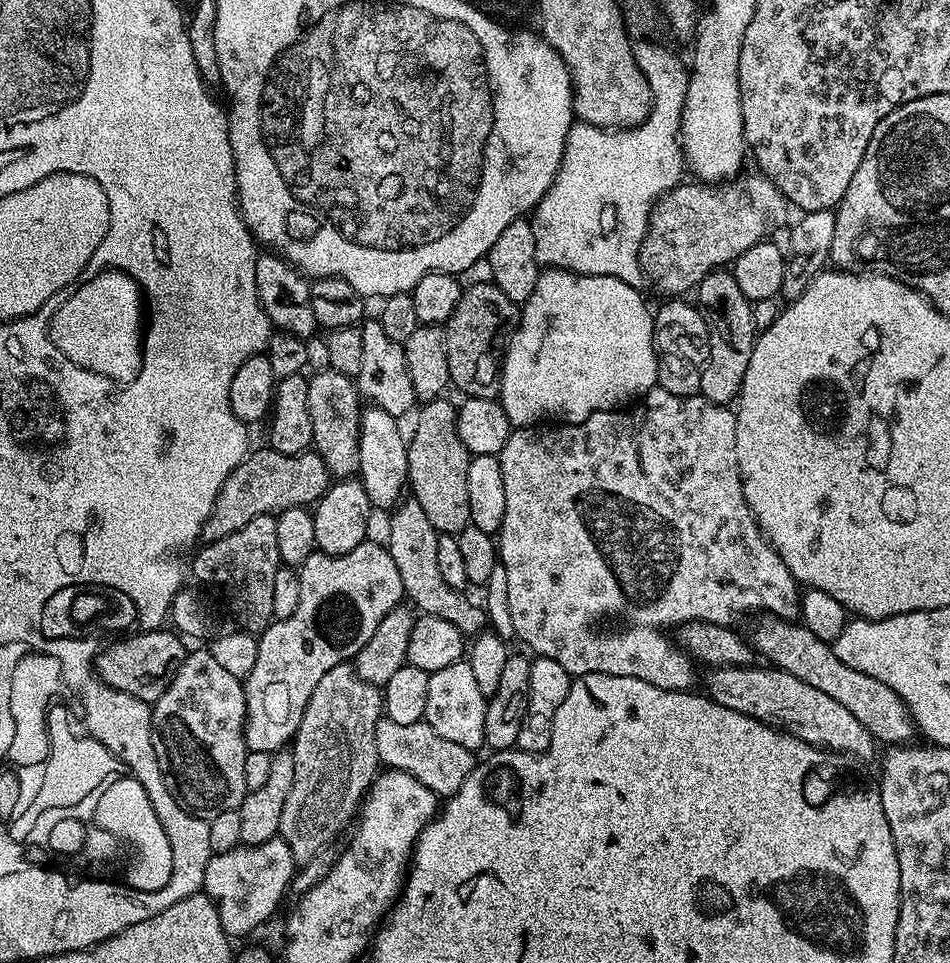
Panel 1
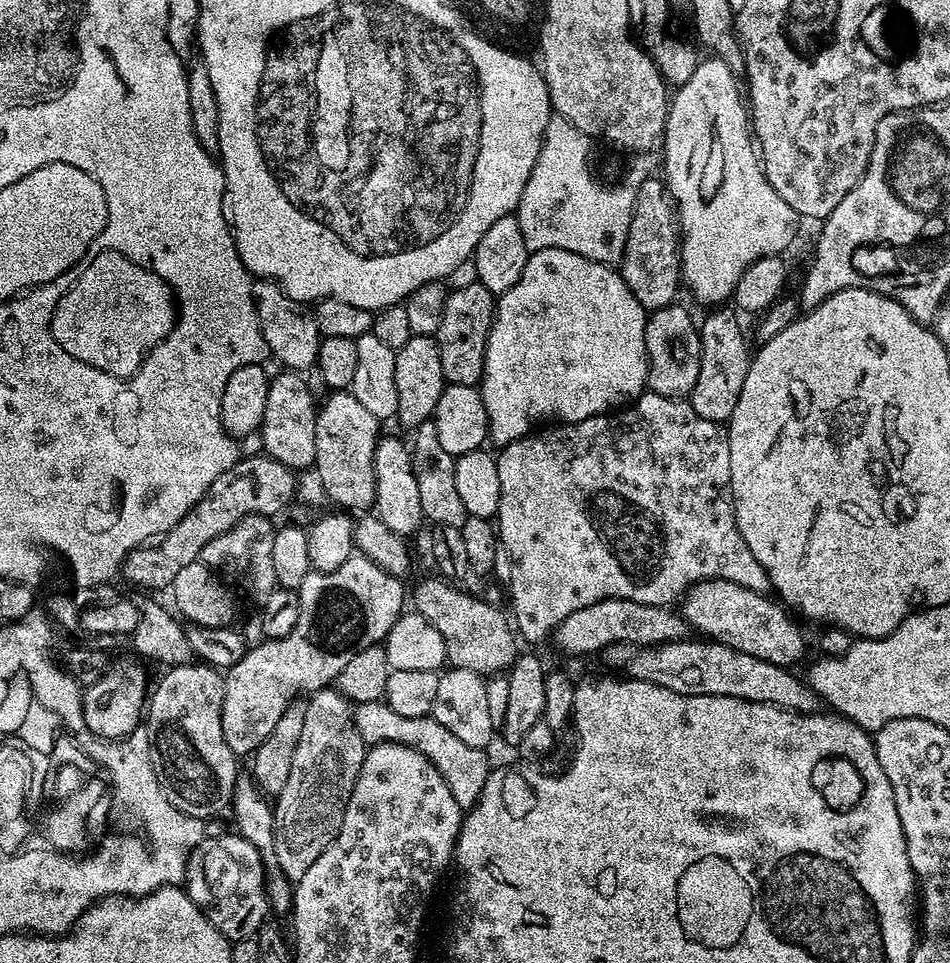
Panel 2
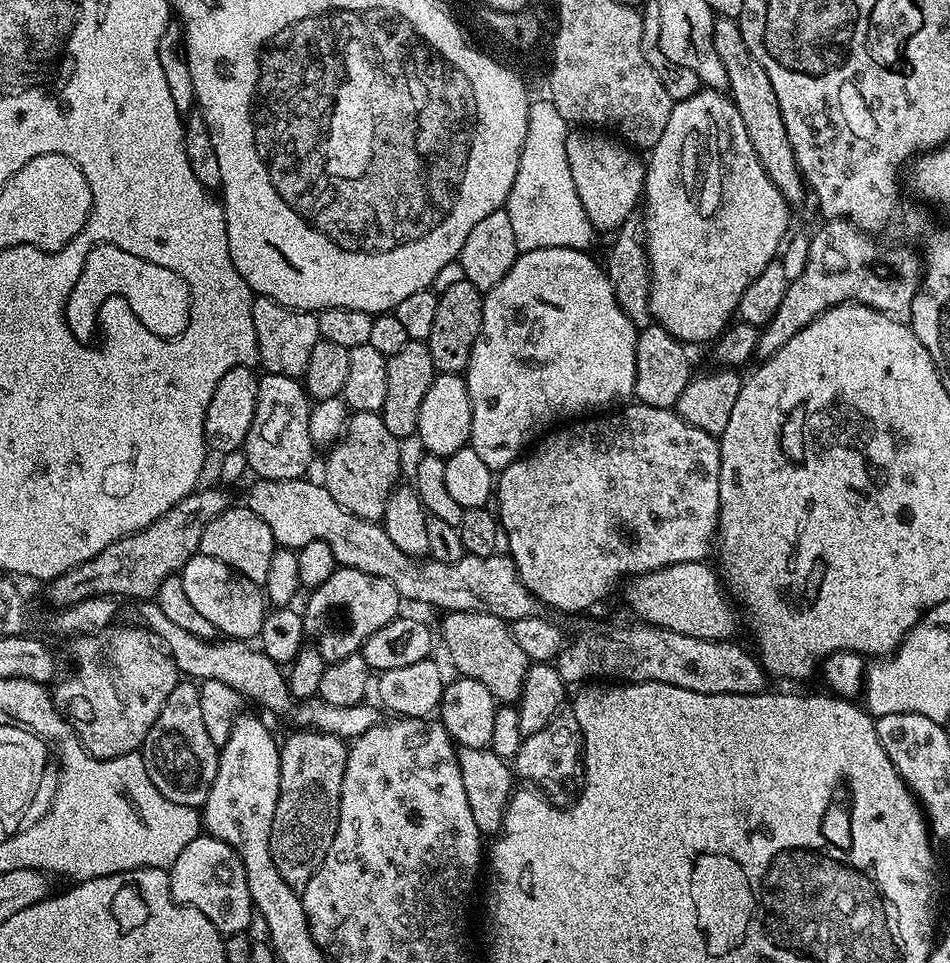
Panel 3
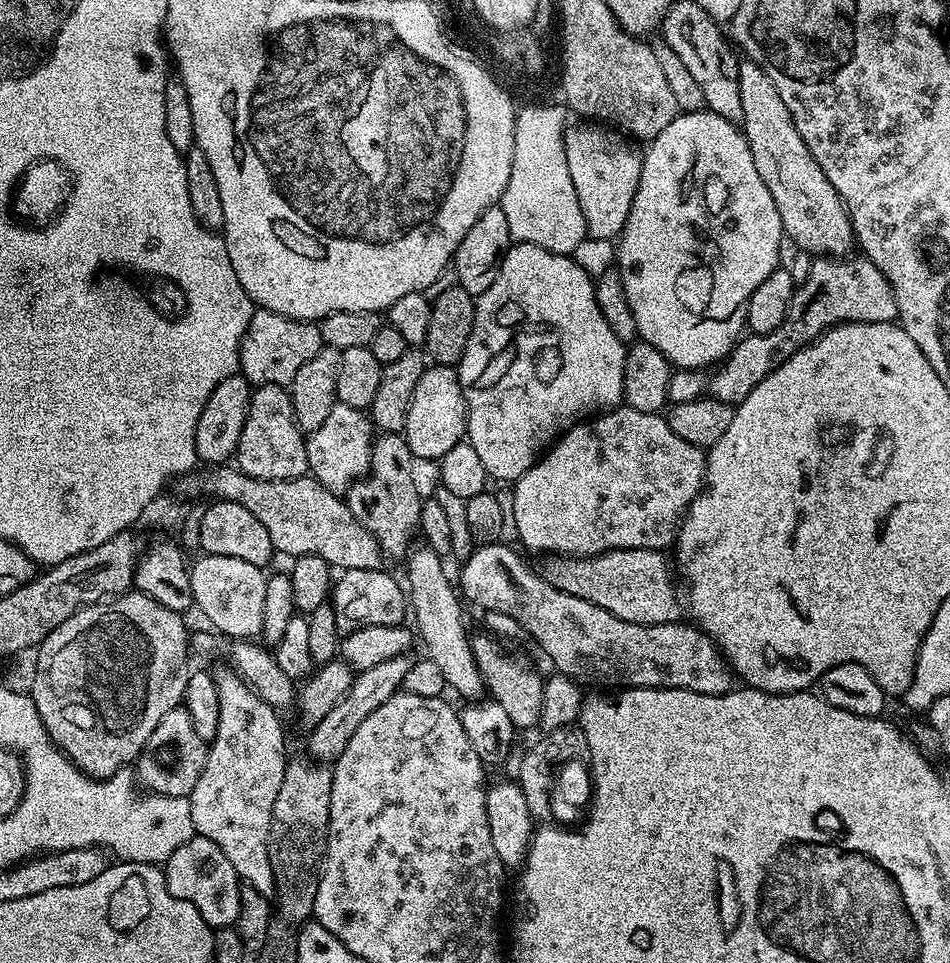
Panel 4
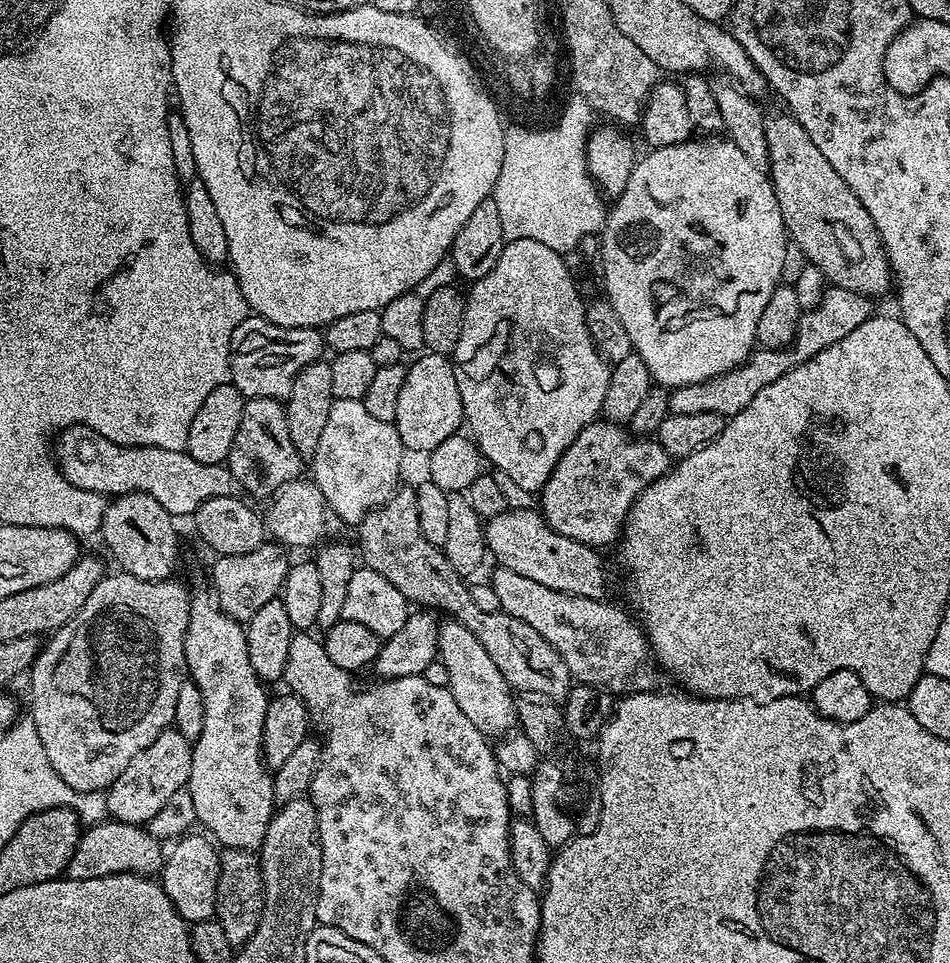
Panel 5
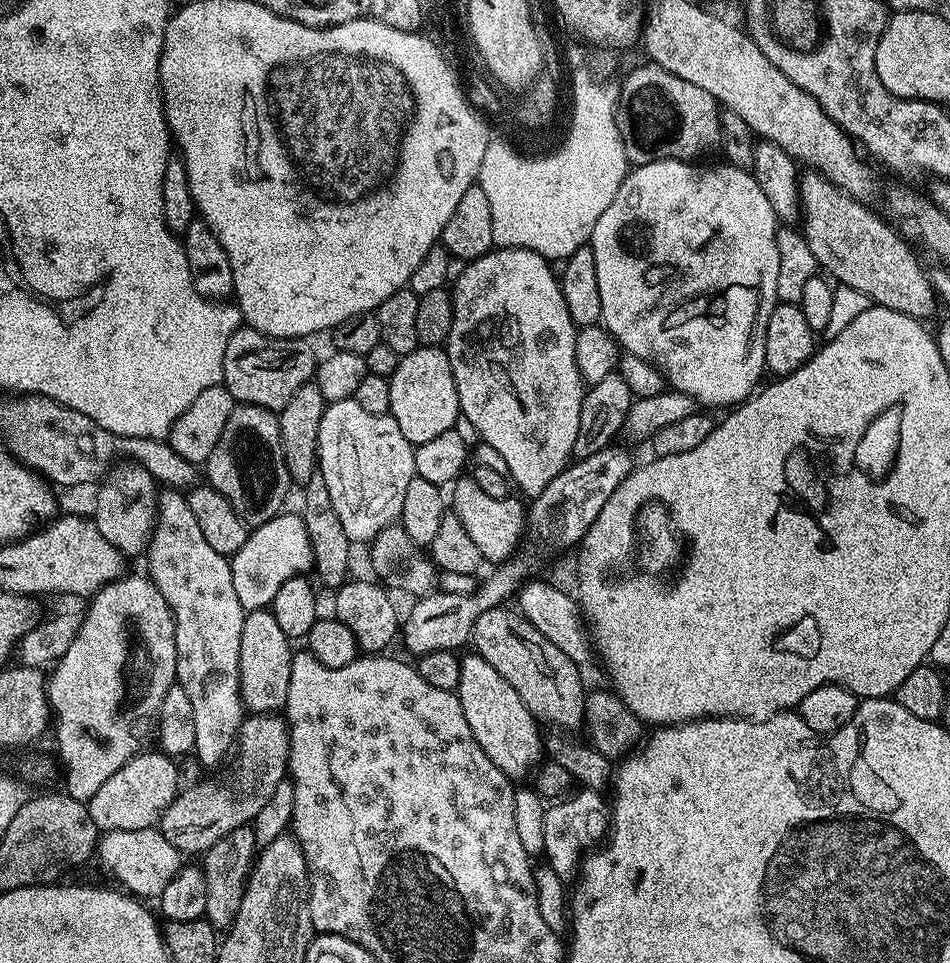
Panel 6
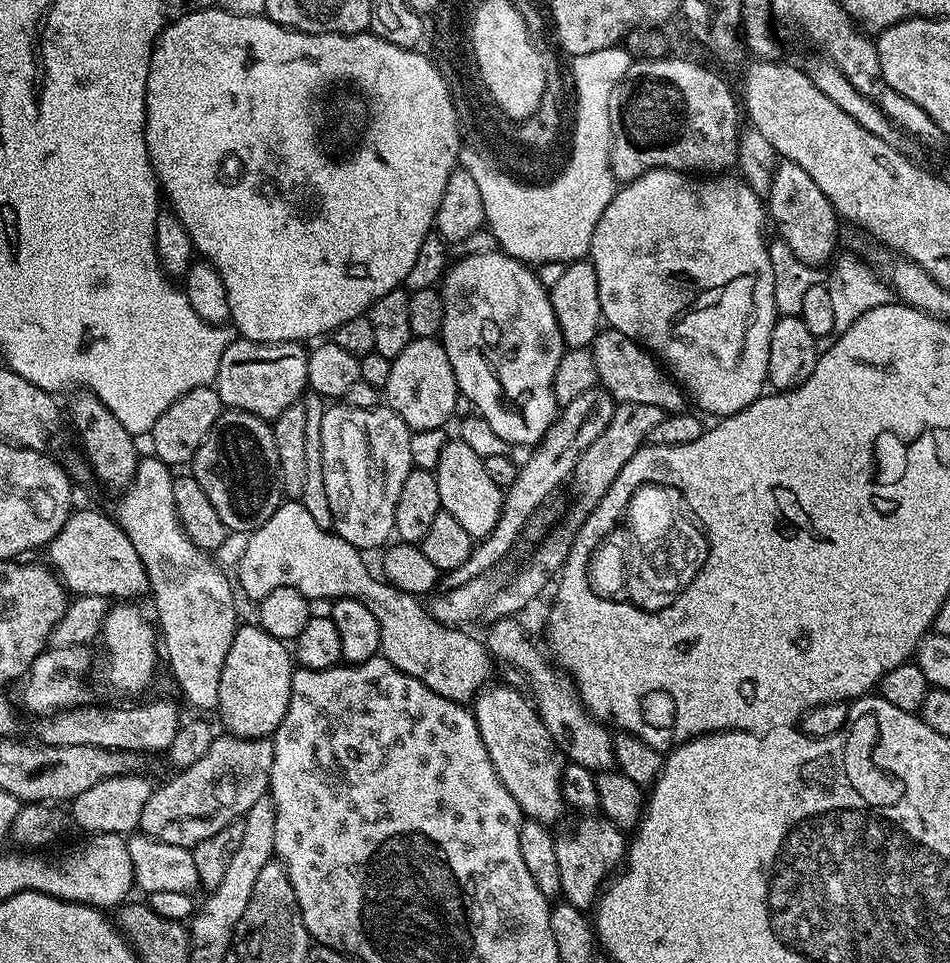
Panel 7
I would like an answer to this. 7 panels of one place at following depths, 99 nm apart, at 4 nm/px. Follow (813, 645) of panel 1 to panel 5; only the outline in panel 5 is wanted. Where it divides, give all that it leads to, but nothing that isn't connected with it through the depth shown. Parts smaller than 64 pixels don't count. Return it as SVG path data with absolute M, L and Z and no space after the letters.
M506 511L484 524L484 546L501 568L514 570L541 586L562 594L603 601L608 592L608 572L604 560L591 544L574 542L558 534L539 511Z

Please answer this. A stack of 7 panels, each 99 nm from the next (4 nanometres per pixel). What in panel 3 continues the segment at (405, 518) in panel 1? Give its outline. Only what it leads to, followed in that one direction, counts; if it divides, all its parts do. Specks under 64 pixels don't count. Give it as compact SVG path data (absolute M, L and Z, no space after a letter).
M450 612L443 618L438 636L444 639L444 648L457 673L482 682L500 704L515 705L522 694L530 661L515 641L509 621L481 612Z

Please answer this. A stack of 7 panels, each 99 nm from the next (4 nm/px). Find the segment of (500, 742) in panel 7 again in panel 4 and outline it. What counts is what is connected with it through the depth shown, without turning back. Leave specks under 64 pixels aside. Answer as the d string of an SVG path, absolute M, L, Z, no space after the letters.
M427 546L413 547L406 557L408 563L408 584L410 589L410 612L416 615L415 631L418 640L424 643L427 659L434 661L442 670L442 678L449 689L452 688L468 702L475 701L475 696L484 696L486 687L484 678L478 670L474 658L470 631L464 625L464 612L460 609L461 597L457 589L448 581L444 573L445 561L433 548Z

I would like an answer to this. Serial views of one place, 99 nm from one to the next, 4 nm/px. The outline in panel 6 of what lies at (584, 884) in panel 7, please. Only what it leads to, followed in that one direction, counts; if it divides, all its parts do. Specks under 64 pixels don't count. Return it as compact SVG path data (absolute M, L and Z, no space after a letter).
M592 788L573 791L545 807L543 859L552 867L554 874L558 874L566 882L571 881L577 875L582 857L605 839L609 828L609 801Z

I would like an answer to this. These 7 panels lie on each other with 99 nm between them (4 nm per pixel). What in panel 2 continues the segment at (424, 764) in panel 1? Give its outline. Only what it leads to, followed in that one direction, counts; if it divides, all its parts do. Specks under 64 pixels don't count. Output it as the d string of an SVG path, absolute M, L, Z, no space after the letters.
M383 700L355 705L354 719L358 734L362 734L365 745L401 744L402 746L410 746L414 750L418 750L418 754L430 758L430 762L438 770L438 774L442 774L446 786L450 786L450 794L454 794L454 802L458 802L461 810L473 808L478 802L490 771L487 756L489 753L485 749L466 746L466 742L462 742L455 734L450 734L450 730L446 730L446 726L442 726L442 722L438 722L431 714L418 718L406 718L402 714L394 714L394 710L390 710L390 706L385 704Z

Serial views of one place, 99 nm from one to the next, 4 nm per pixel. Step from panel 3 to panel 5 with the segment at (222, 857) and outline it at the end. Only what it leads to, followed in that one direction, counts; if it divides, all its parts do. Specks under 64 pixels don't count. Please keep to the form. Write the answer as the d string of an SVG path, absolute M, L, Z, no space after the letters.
M185 834L171 845L172 852L170 848L158 876L164 892L176 908L176 913L189 925L215 917L220 874L220 852L217 845L207 835L192 835Z

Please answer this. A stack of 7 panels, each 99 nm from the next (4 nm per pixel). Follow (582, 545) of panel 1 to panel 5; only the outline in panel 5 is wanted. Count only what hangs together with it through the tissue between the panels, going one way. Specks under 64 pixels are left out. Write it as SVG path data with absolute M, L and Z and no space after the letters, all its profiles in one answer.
M600 418L587 424L578 438L574 438L566 454L562 454L558 466L554 466L550 478L538 493L538 508L555 532L566 538L574 538L574 542L601 546L600 544L608 544L613 539L613 543L623 533L628 511L634 506L642 490L646 490L646 486L669 471L670 457L656 439L641 438L619 424Z

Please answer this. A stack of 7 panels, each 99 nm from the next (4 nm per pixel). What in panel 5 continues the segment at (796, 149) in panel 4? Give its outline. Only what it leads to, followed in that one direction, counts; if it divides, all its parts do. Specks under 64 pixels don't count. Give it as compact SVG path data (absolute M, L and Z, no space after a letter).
M769 115L764 122L764 133L772 189L778 198L778 210L782 210L785 232L788 233L795 251L797 248L807 263L818 266L829 285L856 292L859 296L877 298L887 288L889 291L893 287L894 277L874 220L870 218L870 214L866 214L866 206L858 202L854 190L850 190L850 186L842 182L842 174L838 174L838 170L834 170L834 166L826 162L822 150L818 150L818 146L810 142L810 134L806 134L806 130L792 115L783 115Z

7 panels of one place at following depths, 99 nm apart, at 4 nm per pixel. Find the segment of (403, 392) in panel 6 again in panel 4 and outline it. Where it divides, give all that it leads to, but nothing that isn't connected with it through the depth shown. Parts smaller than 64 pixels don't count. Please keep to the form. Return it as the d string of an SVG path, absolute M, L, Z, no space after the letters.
M433 363L425 367L418 386L414 386L414 398L410 398L410 410L406 414L403 438L410 446L417 461L439 460L456 444L465 439L468 431L468 407L460 385L460 374L455 367Z

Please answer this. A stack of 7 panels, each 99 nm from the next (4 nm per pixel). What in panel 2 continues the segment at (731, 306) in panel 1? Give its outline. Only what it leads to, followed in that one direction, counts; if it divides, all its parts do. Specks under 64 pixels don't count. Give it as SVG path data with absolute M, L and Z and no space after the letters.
M724 306L719 310L709 311L712 313L704 321L701 319L698 324L700 369L698 382L694 382L690 403L694 406L694 414L715 424L724 424L734 414L734 406L738 406L738 394L742 394L742 382L746 382L750 363L750 348L748 352L744 332L736 321L737 313L729 308Z

